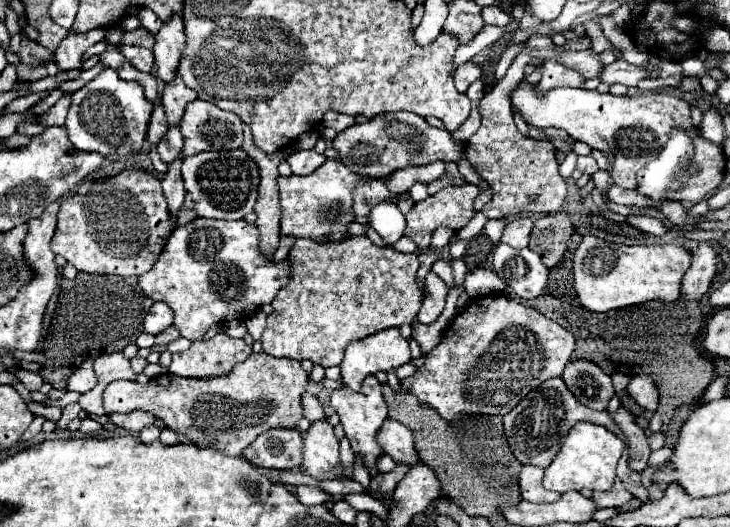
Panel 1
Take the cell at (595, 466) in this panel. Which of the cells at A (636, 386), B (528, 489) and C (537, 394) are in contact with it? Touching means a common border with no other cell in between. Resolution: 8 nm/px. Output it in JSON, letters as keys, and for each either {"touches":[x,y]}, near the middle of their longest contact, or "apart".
{"A":"apart","B":{"touches":[545,487]},"C":{"touches":[571,428]}}

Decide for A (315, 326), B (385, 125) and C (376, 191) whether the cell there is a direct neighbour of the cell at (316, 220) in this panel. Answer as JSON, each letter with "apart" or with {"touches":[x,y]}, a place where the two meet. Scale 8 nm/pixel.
{"A":{"touches":[308,238]},"B":{"touches":[349,168]},"C":{"touches":[352,197]}}

